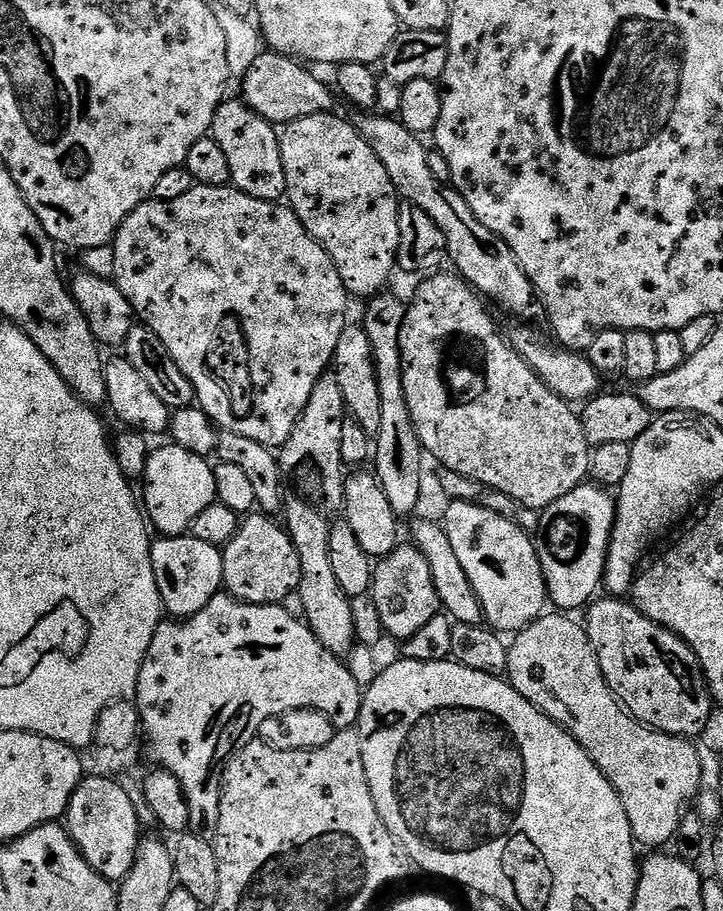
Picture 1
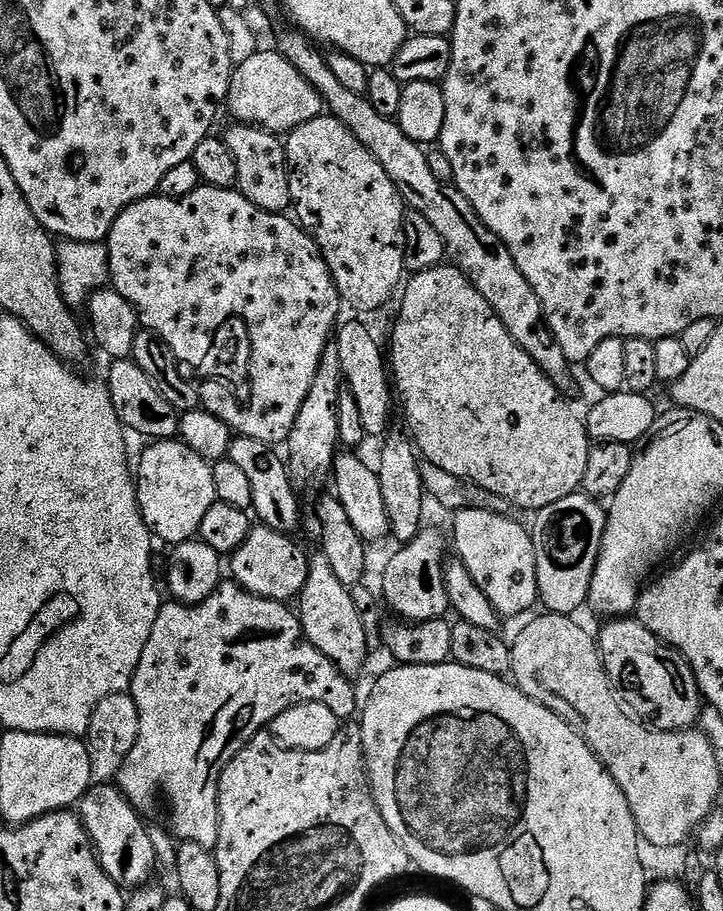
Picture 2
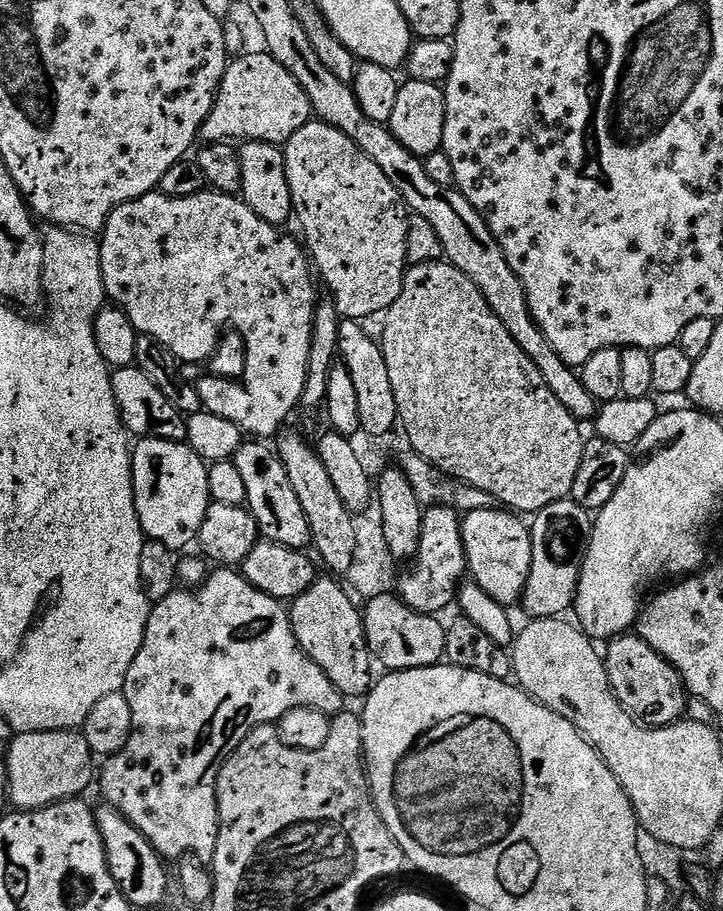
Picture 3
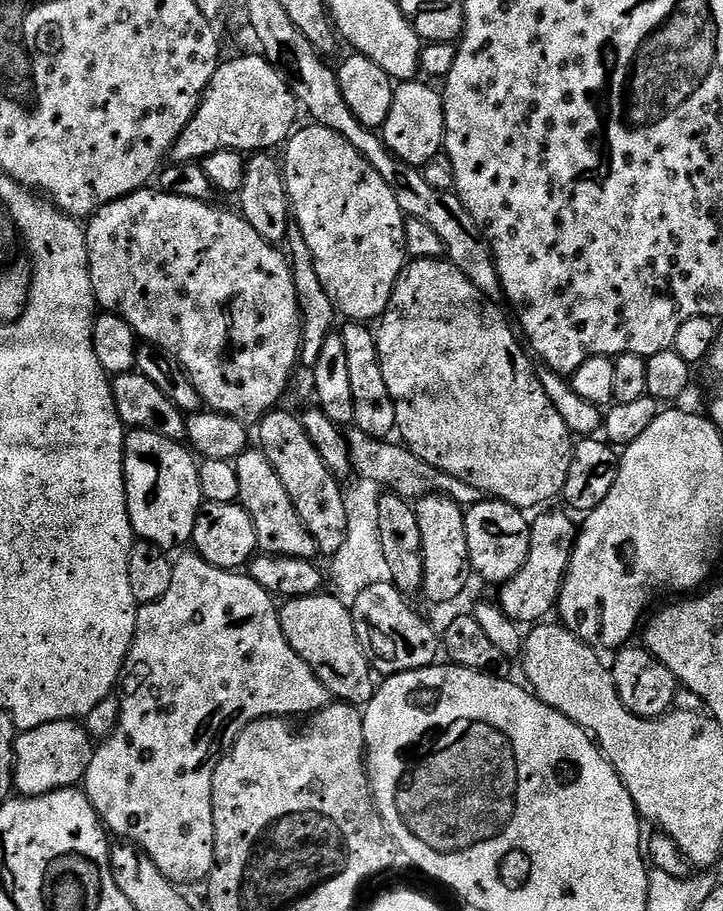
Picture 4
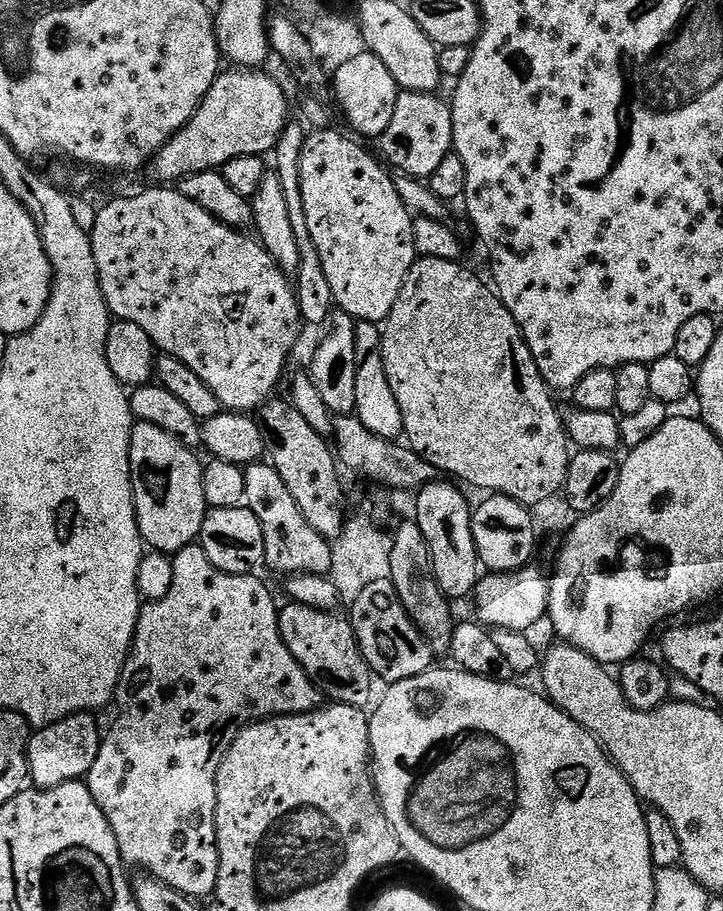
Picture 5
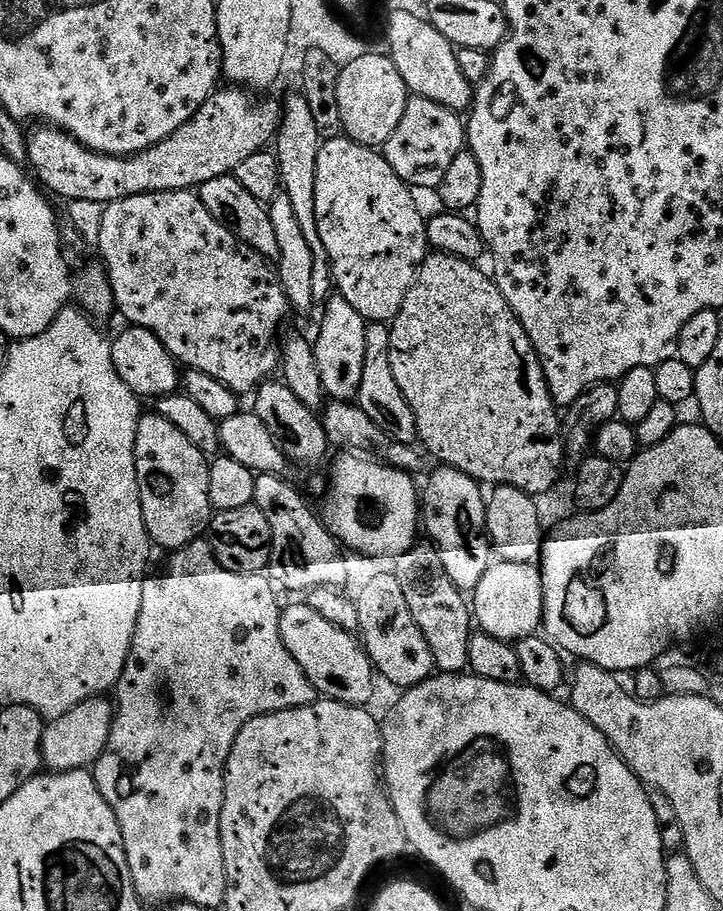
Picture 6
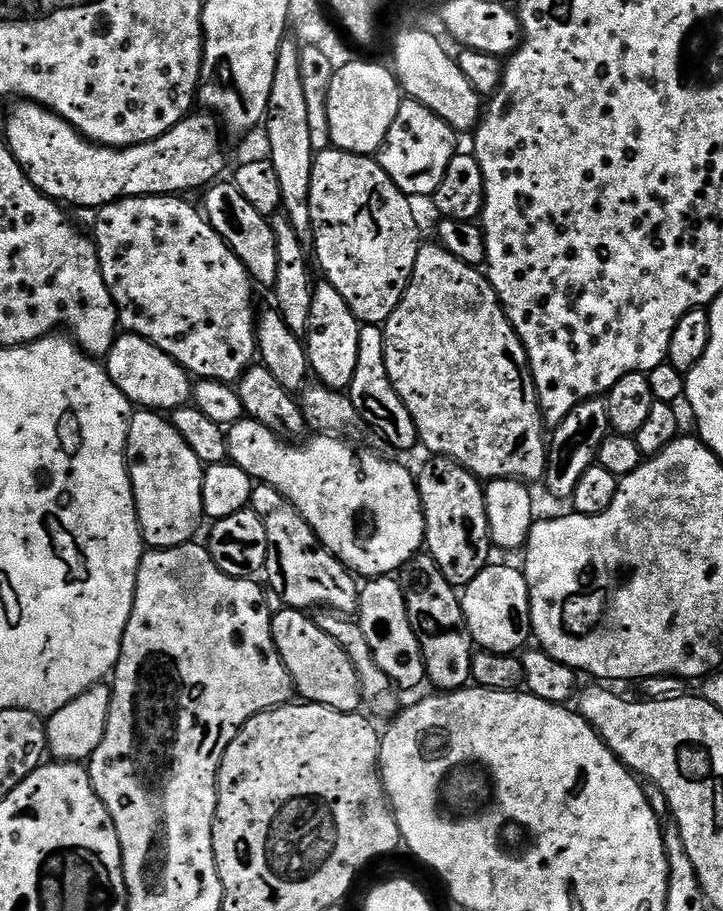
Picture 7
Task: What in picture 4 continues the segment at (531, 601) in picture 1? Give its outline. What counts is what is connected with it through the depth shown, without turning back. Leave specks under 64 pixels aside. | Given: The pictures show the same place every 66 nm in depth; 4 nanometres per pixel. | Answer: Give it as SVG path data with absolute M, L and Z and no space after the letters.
M486 498L480 504L474 504L464 513L466 522L466 542L468 543L468 558L472 562L472 572L482 579L489 580L495 586L503 586L514 579L524 568L532 549L532 529L530 520L521 509L510 506L495 498Z

